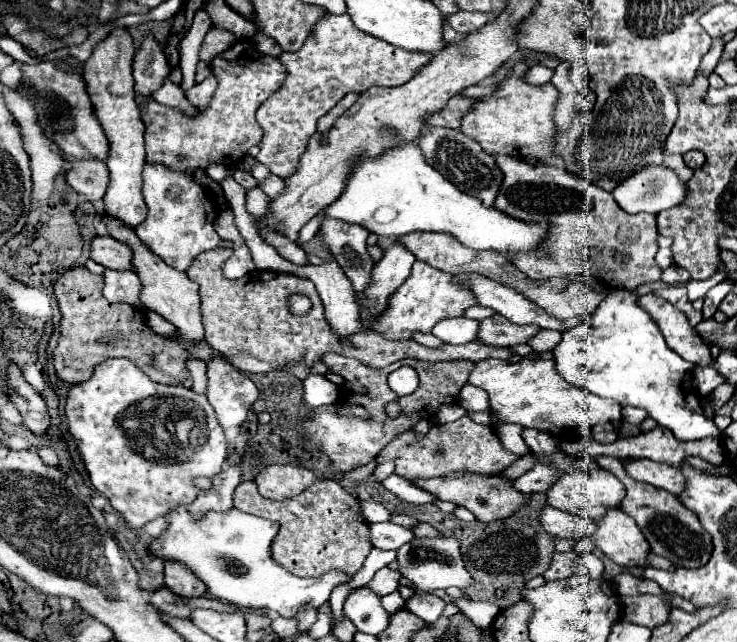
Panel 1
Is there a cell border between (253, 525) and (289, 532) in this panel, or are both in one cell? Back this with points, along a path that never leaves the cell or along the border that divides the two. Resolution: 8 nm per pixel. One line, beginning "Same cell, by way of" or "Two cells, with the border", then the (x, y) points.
Two cells, with the border (234, 507), (246, 514), (266, 517), (268, 520), (280, 523), (280, 529), (276, 537), (273, 537), (272, 545), (270, 546), (272, 557)

